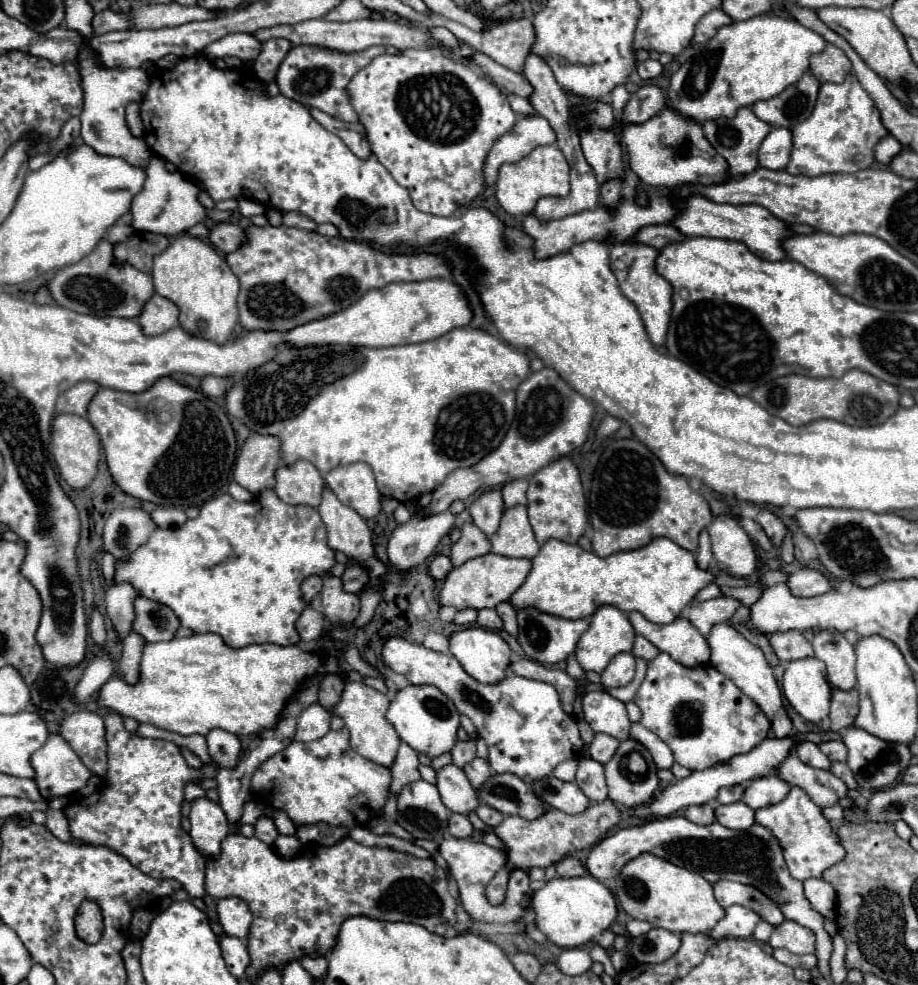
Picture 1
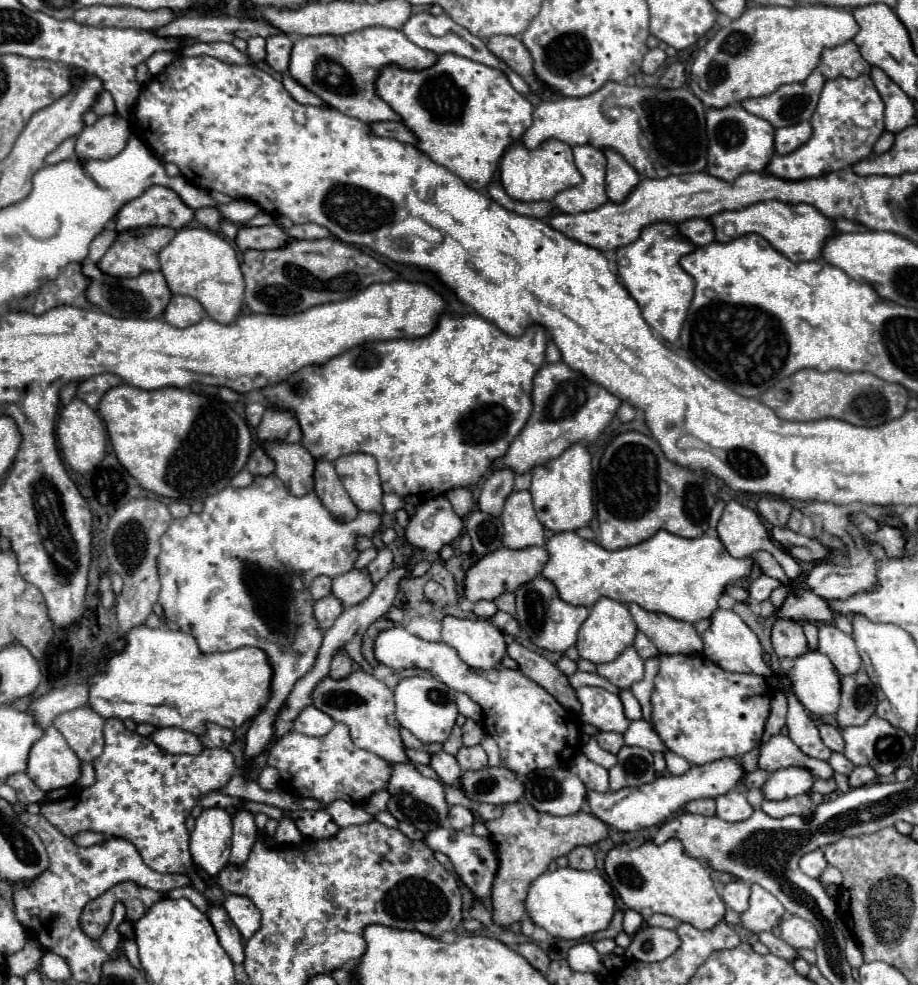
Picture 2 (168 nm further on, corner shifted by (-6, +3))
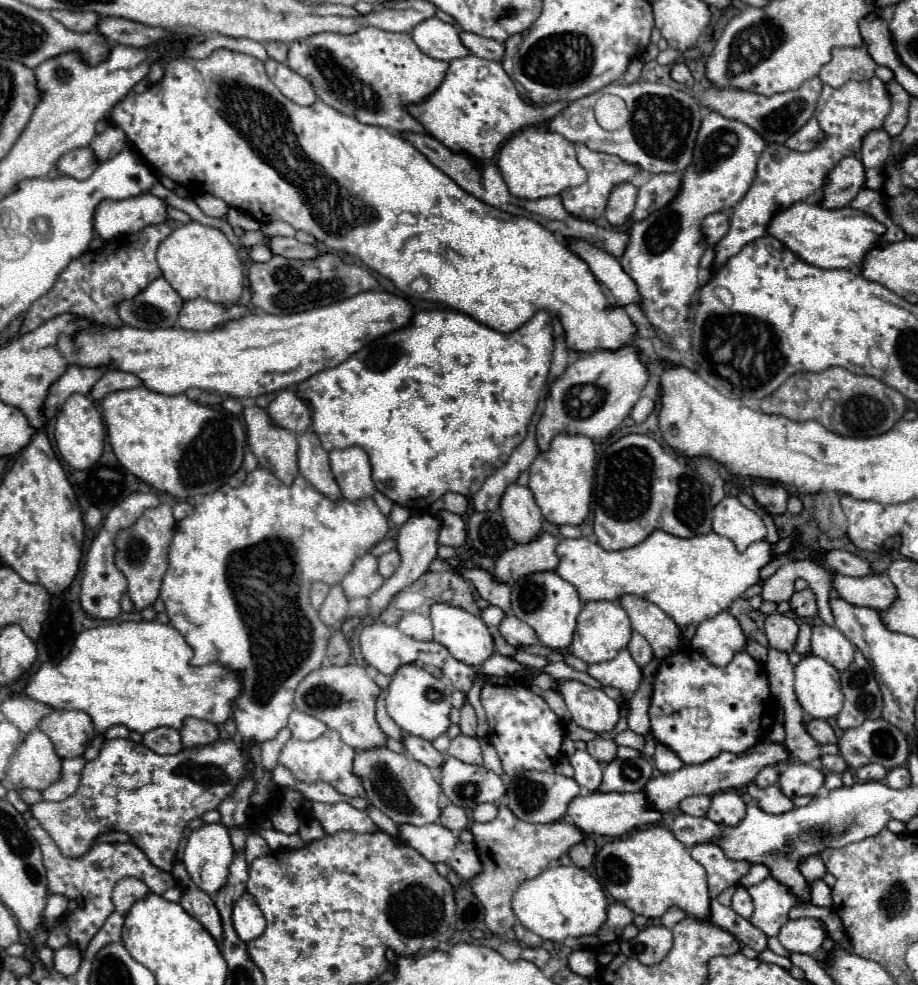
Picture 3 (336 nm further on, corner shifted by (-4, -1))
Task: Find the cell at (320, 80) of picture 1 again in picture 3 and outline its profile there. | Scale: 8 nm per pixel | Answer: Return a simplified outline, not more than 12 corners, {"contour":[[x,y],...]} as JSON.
{"contour":[[408,33],[294,41],[288,67],[360,123],[426,133],[408,113],[450,65]]}

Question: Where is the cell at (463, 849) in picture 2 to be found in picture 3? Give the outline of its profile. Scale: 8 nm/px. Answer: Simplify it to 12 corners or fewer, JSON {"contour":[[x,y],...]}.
{"contour":[[438,823],[398,825],[398,837],[464,879],[482,869],[474,843]]}

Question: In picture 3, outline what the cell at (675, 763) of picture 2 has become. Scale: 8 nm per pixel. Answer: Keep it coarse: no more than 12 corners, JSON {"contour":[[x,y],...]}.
{"contour":[[656,745],[654,763],[660,773],[678,771],[684,763],[666,745]]}

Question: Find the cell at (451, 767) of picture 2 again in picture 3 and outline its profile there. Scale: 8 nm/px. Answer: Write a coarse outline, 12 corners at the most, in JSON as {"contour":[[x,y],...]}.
{"contour":[[404,735],[402,745],[412,759],[438,769],[442,753],[430,741]]}

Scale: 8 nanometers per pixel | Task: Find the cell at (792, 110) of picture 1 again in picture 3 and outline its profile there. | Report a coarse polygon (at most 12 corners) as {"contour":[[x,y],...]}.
{"contour":[[822,81],[770,97],[710,87],[702,107],[784,143],[814,115]]}

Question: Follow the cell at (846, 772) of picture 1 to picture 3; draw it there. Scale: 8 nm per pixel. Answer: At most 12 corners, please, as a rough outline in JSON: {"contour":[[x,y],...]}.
{"contour":[[822,755],[820,761],[832,773],[848,769],[840,755]]}

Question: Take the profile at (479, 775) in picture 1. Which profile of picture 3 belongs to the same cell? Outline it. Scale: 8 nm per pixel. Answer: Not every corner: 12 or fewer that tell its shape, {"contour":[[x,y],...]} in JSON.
{"contour":[[460,733],[452,739],[446,755],[464,763],[482,765],[476,737]]}

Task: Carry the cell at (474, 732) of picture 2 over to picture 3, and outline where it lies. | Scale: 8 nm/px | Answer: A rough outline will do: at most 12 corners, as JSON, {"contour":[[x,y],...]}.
{"contour":[[468,699],[460,707],[460,729],[476,735],[476,713]]}

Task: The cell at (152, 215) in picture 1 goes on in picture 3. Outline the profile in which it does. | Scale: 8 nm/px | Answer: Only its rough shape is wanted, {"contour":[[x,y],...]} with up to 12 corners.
{"contour":[[150,193],[104,199],[94,231],[108,241],[162,223],[166,205]]}

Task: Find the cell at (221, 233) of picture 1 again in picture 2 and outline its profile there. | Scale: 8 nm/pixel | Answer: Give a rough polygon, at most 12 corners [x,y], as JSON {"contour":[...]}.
{"contour":[[240,225],[236,245],[278,249],[288,237],[278,225]]}

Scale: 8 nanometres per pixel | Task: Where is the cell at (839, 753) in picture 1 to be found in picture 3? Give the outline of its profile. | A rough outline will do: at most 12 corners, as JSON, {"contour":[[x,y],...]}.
{"contour":[[824,719],[806,723],[818,743],[836,743],[832,727]]}

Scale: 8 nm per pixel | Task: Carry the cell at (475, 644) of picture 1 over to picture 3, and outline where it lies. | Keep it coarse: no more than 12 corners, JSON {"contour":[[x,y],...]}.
{"contour":[[434,603],[434,641],[476,667],[494,653],[480,617]]}

